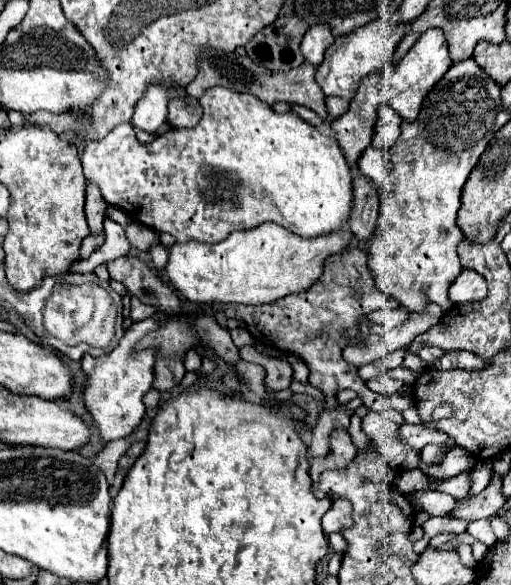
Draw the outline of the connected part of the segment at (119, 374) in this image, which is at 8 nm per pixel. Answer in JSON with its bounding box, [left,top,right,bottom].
[82,318,158,442]

